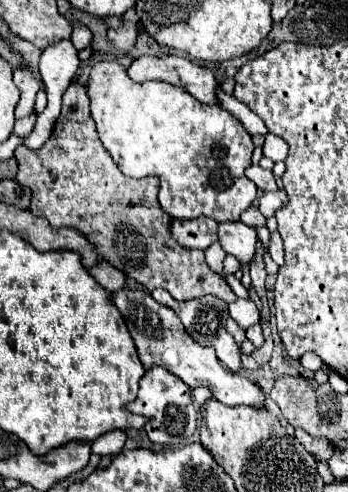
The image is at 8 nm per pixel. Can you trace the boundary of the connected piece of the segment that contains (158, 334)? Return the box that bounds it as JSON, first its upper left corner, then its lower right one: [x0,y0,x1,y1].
[111,287,263,407]

